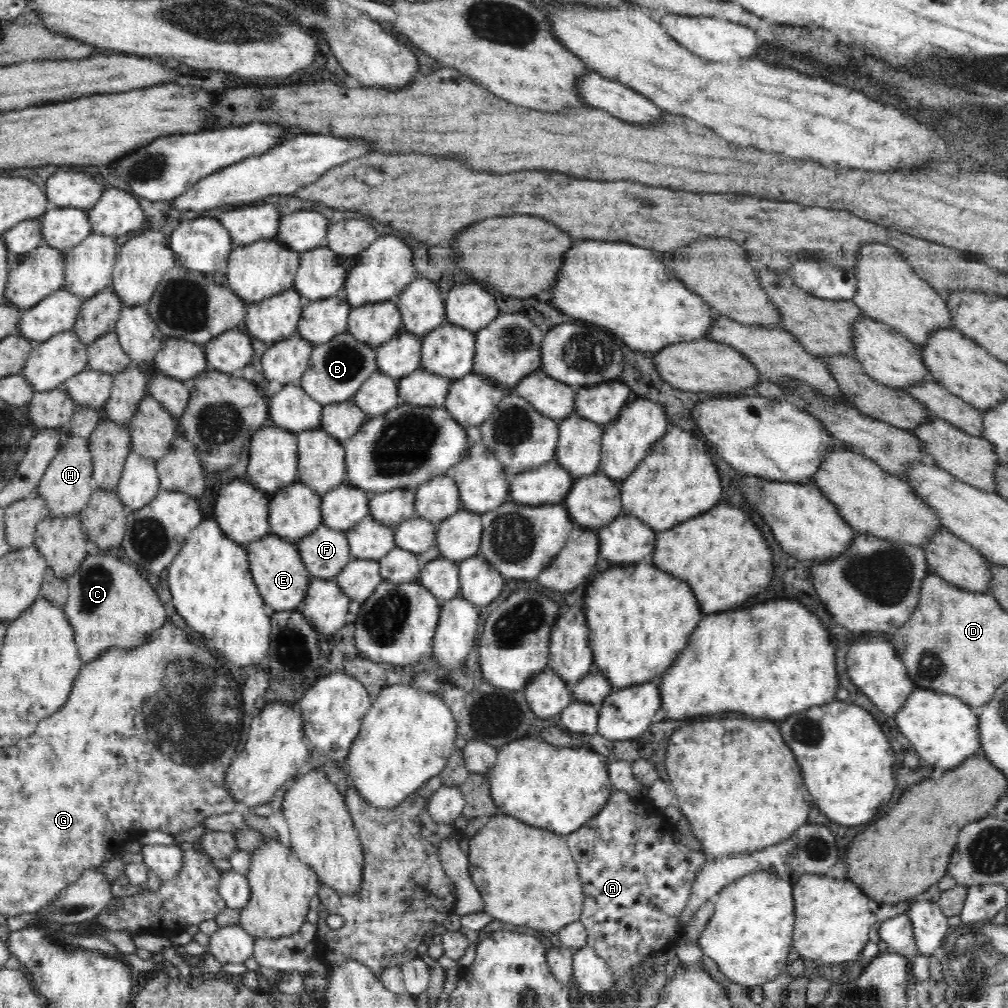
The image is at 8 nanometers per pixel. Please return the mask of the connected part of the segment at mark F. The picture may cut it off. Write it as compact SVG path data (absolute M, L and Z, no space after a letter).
M321 525L297 540L299 556L312 578L334 580L351 560L350 545L344 531Z

